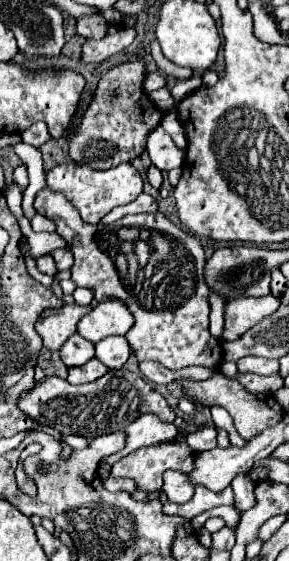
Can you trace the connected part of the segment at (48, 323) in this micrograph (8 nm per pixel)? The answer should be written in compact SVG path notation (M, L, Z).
M63 304L57 310L47 310L37 322L37 332L41 334L45 348L59 350L65 340L77 332L77 322L89 312L91 306L77 304Z

